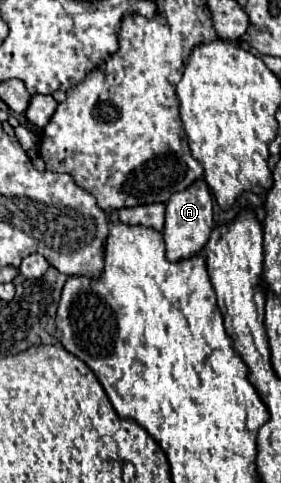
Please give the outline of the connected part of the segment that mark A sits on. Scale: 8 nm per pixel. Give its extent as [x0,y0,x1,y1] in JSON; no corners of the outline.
[162,178,214,262]

